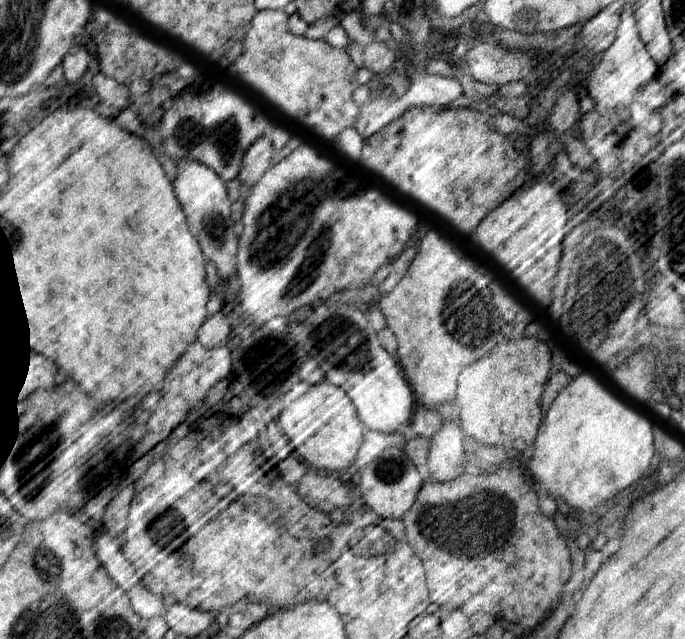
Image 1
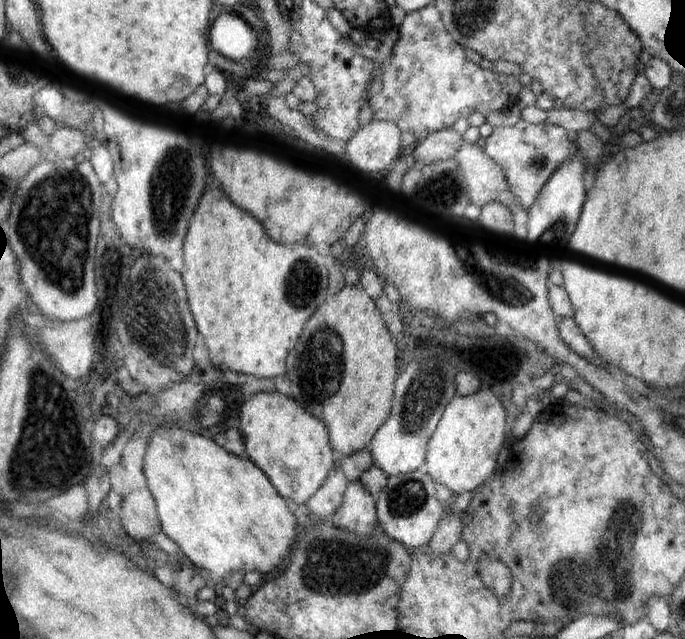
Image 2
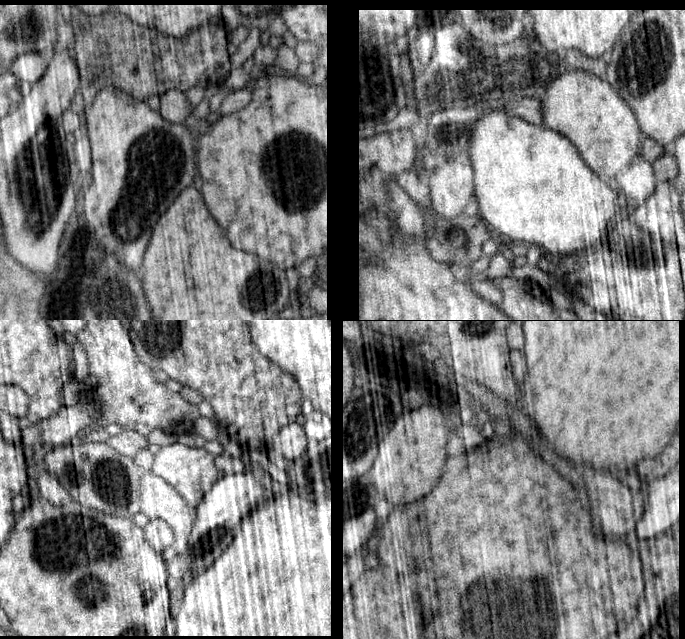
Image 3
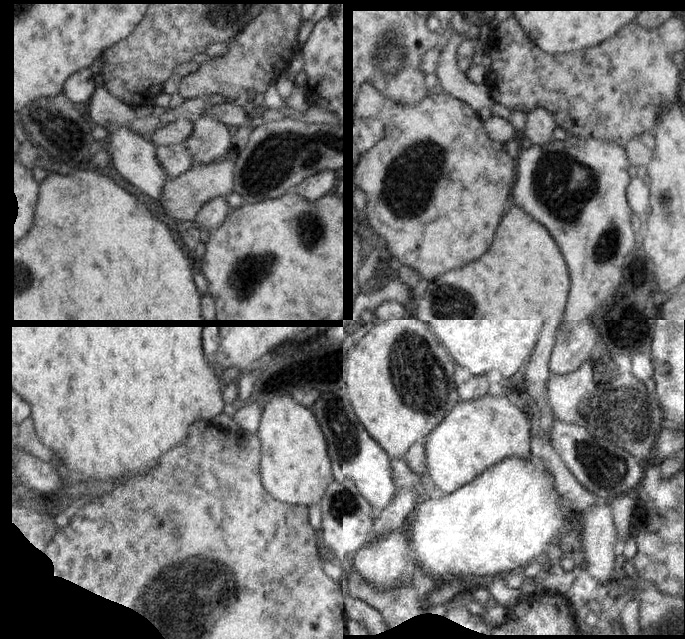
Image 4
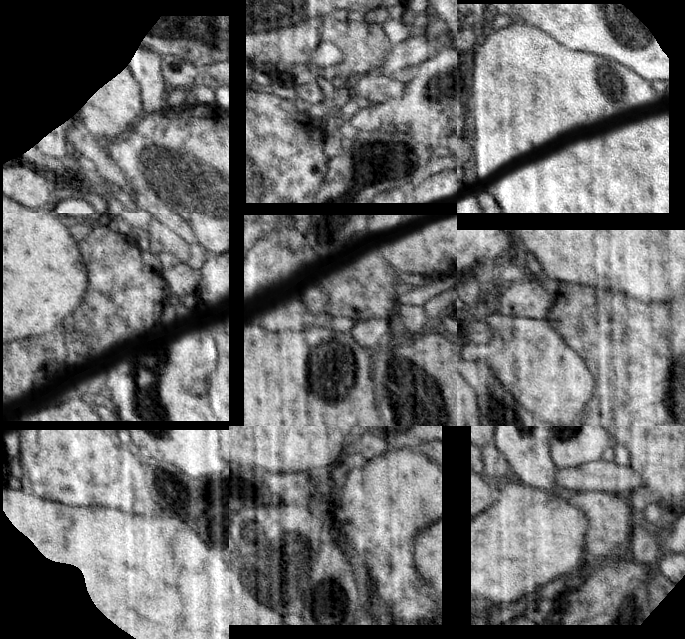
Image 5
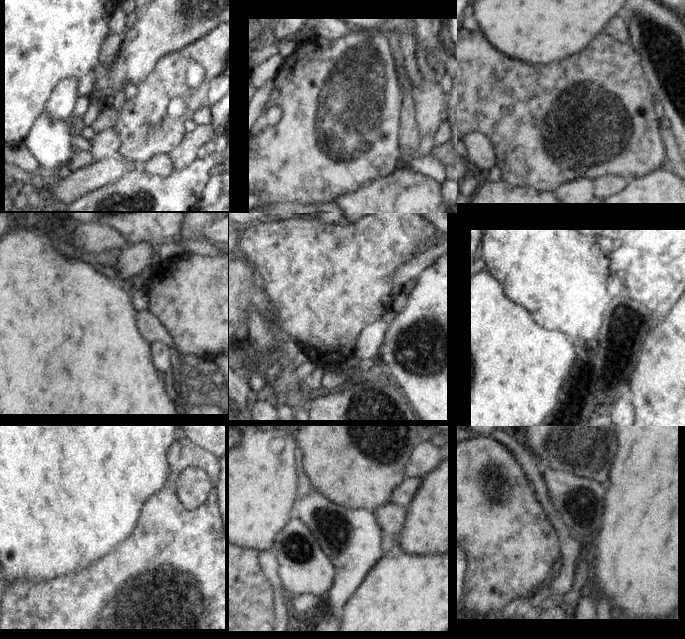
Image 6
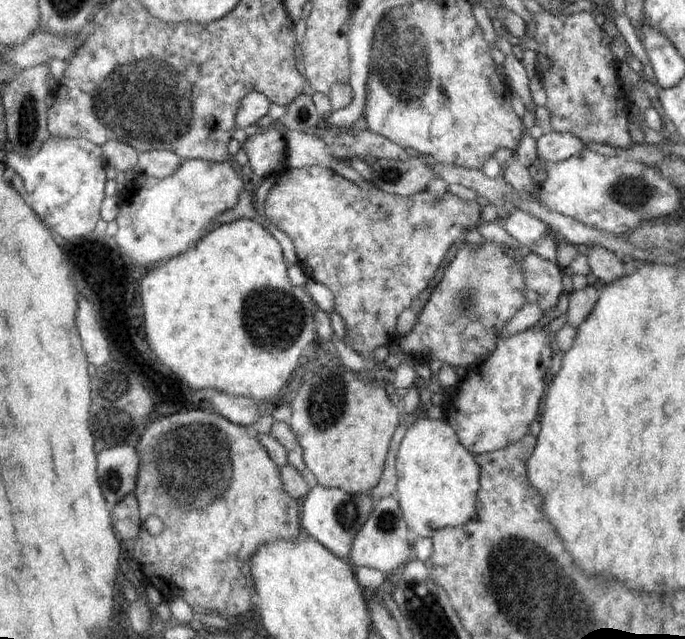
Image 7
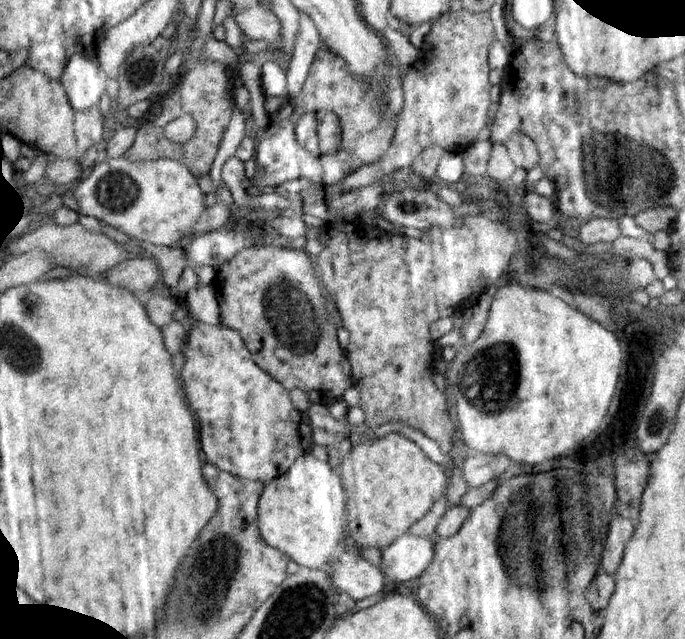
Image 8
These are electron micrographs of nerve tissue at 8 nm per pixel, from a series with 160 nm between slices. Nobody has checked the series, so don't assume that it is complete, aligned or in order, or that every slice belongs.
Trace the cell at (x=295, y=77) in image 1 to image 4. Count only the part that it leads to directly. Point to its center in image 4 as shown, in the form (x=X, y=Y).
(x=263, y=48)

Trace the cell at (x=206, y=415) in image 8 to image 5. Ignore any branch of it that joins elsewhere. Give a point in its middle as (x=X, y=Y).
(x=528, y=299)

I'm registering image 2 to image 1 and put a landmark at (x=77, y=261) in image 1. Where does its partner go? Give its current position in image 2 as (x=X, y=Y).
(x=676, y=270)

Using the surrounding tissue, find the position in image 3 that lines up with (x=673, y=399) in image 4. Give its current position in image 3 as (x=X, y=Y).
(x=392, y=70)

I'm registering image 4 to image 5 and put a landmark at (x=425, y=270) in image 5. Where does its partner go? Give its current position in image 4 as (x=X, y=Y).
(x=324, y=306)

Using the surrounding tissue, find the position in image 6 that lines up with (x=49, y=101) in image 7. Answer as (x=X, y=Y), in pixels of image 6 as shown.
(x=672, y=143)

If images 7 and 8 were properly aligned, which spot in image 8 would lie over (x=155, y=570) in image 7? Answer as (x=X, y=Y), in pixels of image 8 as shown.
(x=565, y=633)

